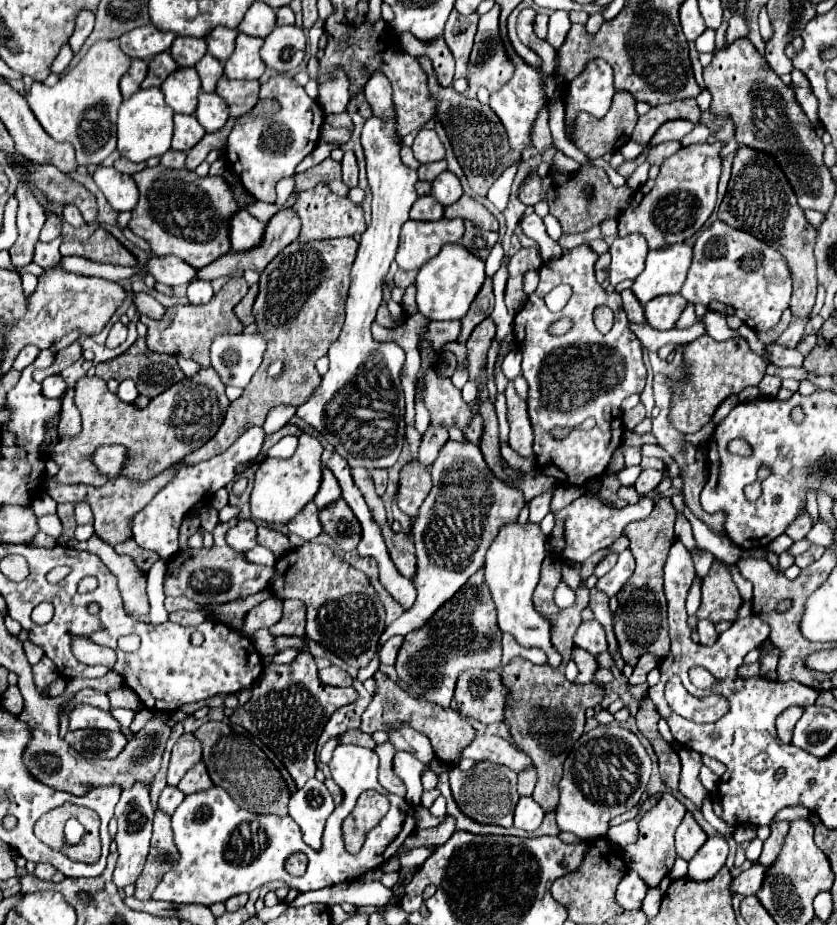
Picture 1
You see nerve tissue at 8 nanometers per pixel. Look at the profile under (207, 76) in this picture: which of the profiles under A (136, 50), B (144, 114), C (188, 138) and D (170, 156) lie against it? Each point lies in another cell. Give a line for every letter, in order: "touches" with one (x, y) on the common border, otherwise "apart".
A: apart
B: apart
C: apart
D: apart

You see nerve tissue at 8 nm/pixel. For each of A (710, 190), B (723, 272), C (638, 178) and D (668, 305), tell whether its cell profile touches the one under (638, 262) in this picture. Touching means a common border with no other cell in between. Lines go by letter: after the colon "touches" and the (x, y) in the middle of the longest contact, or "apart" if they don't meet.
A: touches (637, 233)
B: apart
C: apart
D: apart

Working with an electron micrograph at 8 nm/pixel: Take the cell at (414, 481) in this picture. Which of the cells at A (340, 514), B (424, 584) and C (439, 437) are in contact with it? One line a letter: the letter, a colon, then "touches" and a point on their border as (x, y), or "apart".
A: apart
B: touches (428, 493)
C: touches (423, 465)

